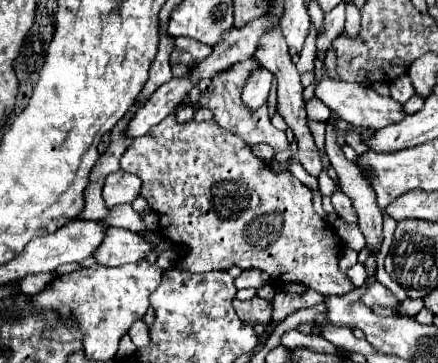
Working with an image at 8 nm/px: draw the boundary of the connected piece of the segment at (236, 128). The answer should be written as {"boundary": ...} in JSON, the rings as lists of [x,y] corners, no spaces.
{"boundary":[[[253,58],[245,60],[245,62],[237,62],[233,64],[231,68],[227,68],[225,72],[219,72],[213,76],[213,90],[199,96],[197,100],[197,106],[199,108],[209,108],[213,112],[213,118],[229,132],[241,136],[247,144],[259,144],[259,142],[265,142],[269,146],[275,148],[275,152],[281,152],[281,150],[289,150],[289,142],[287,142],[287,136],[285,132],[277,130],[271,120],[269,114],[267,114],[267,106],[261,106],[259,110],[251,110],[247,108],[243,102],[241,102],[241,90],[245,86],[245,80],[249,78],[251,70],[257,66],[257,62]]]}

